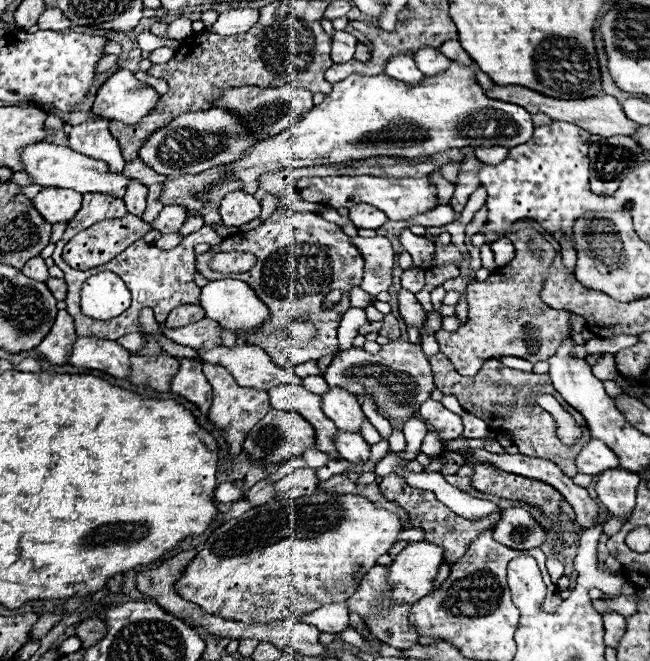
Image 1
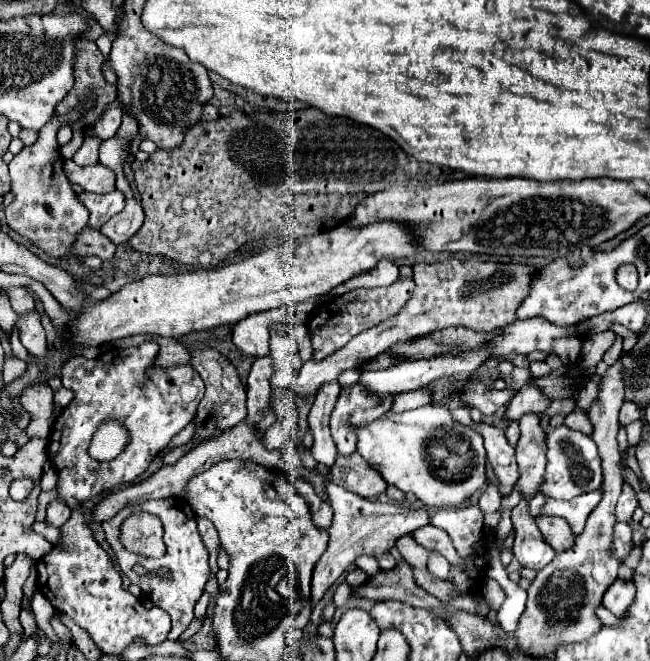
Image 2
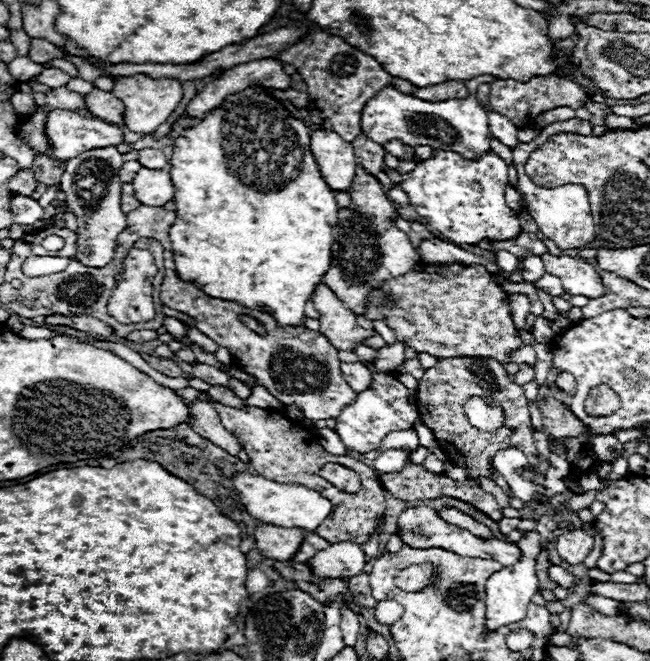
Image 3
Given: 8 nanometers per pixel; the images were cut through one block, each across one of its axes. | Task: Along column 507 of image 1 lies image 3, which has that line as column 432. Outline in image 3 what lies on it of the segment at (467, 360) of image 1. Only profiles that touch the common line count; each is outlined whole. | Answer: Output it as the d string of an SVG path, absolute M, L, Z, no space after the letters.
M416 264L408 276L388 280L384 288L372 292L372 300L366 312L368 320L386 318L388 326L396 332L396 338L416 352L426 352L436 358L462 358L462 356L480 356L494 358L500 364L510 362L510 352L522 348L522 340L516 334L514 322L510 318L508 294L496 284L494 276L484 266L462 266L462 264Z

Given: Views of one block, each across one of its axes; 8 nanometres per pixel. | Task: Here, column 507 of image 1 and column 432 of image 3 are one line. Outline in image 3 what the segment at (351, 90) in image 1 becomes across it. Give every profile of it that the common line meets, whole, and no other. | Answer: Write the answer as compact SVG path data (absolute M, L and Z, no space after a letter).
M480 75L466 81L469 96L464 100L442 100L442 102L428 102L416 96L402 94L394 86L384 86L362 110L362 132L378 142L388 144L390 140L400 140L406 146L432 146L434 150L452 150L462 152L462 156L474 158L482 152L490 150L488 138L488 114L482 104L478 104L476 90L482 83L491 83L495 79L492 75Z

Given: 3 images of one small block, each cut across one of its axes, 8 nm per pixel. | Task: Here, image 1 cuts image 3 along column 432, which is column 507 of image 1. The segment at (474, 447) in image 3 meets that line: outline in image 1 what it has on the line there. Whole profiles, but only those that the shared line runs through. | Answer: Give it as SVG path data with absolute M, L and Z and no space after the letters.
M442 352L430 356L430 366L432 366L432 372L434 372L434 384L442 394L456 396L458 402L462 404L462 408L466 412L482 418L492 432L510 434L512 442L514 442L514 446L518 446L520 454L532 456L532 458L552 460L570 478L574 478L578 474L578 468L576 468L574 460L576 460L580 448L592 440L592 436L586 428L586 420L576 412L576 422L584 428L582 440L576 446L564 446L558 440L552 416L546 410L542 410L538 404L534 404L534 398L538 394L552 394L558 400L562 400L562 396L552 388L552 382L550 382L548 374L520 372L520 370L508 368L500 360L492 358L492 360L484 362L484 366L478 370L476 376L460 376L452 368L452 362Z

